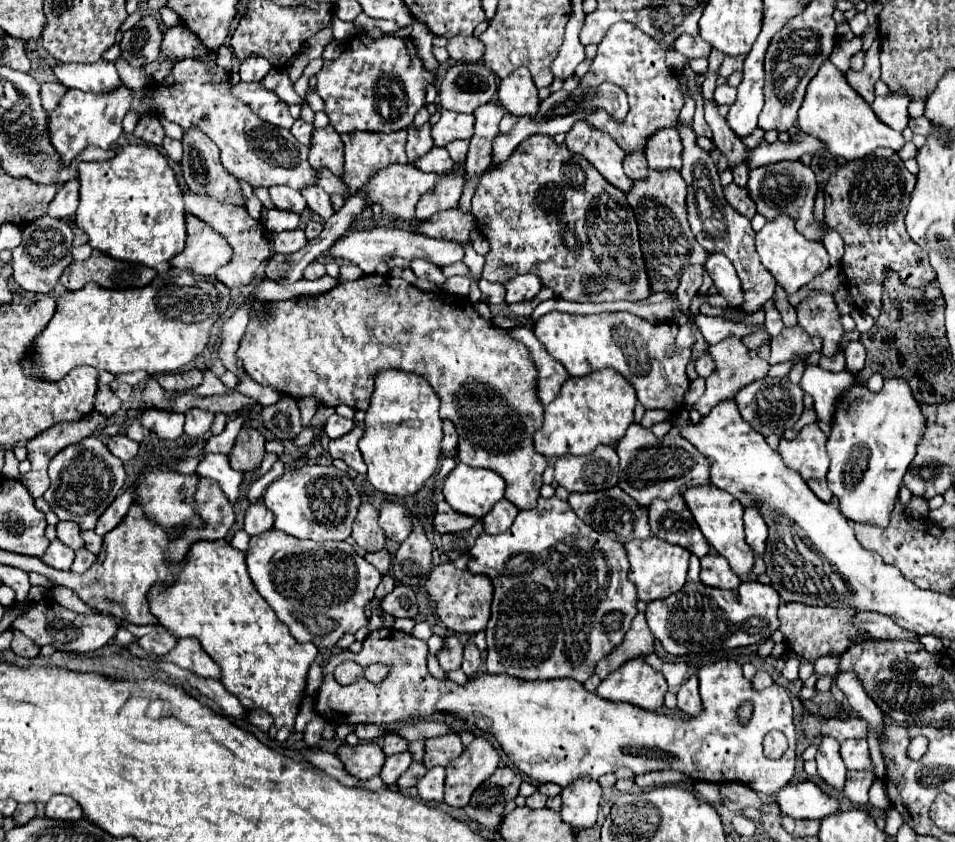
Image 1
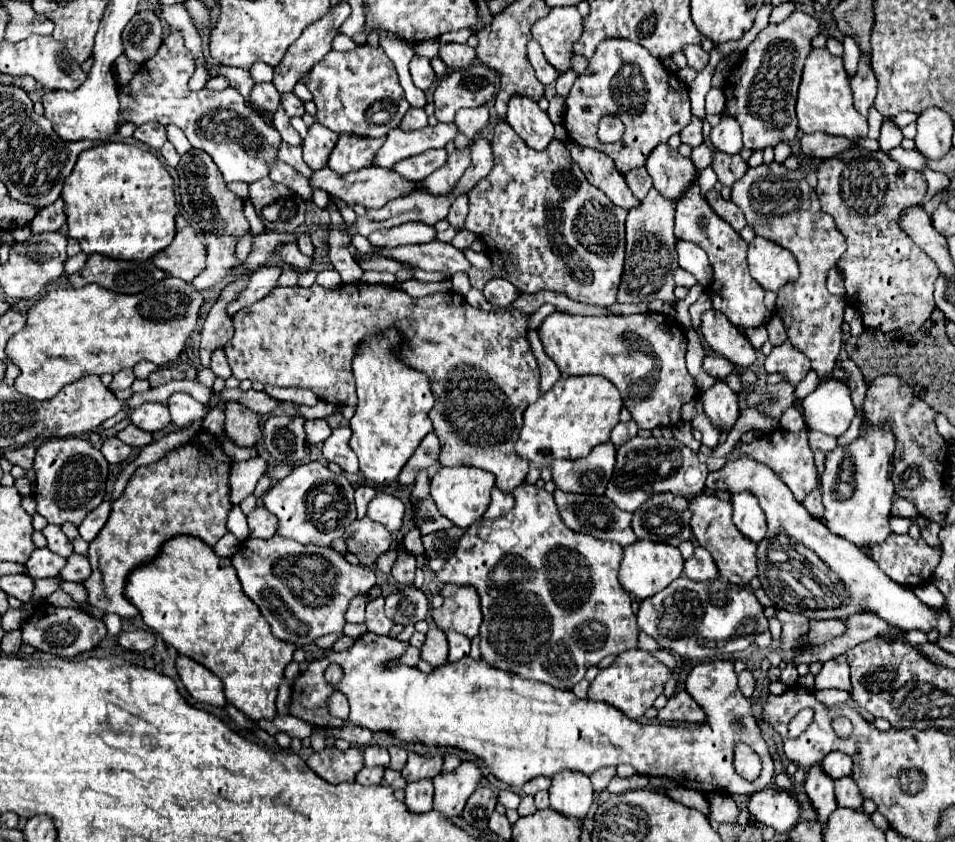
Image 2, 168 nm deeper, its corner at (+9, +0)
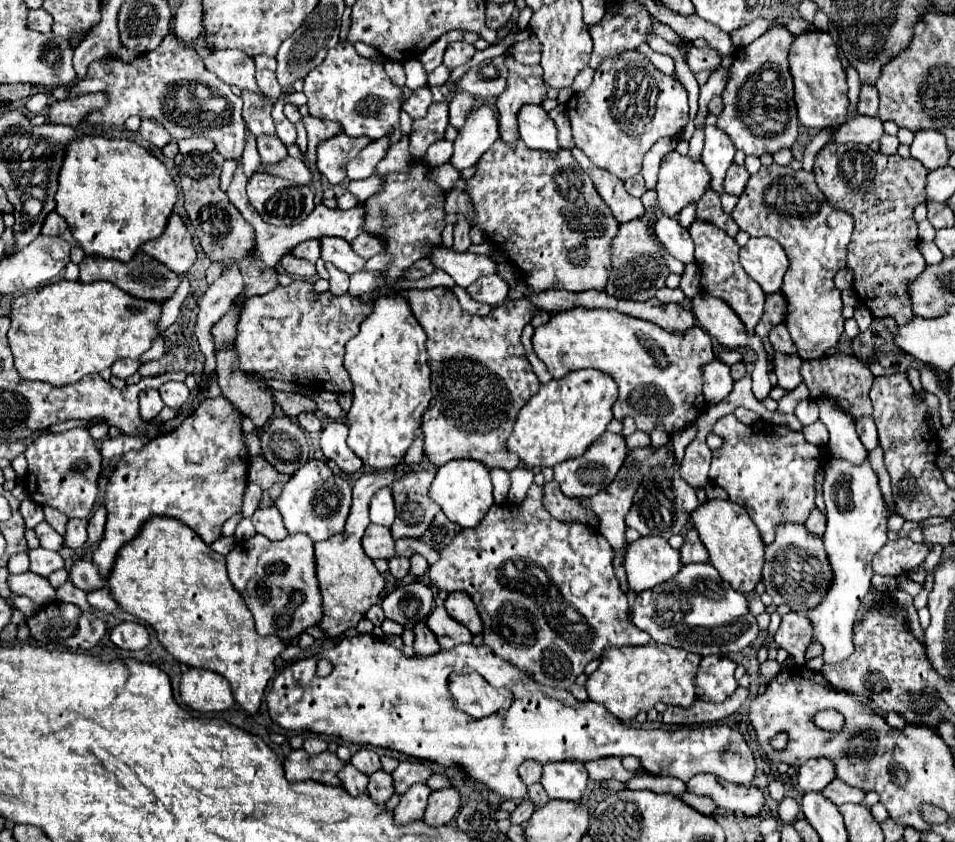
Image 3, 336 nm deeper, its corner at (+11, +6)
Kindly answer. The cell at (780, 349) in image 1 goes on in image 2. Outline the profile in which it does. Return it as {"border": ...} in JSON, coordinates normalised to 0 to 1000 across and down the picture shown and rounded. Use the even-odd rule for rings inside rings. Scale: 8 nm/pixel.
{"border":[[[822,405],[814,412],[809,412],[809,417],[803,422],[801,438],[803,438],[803,443],[816,441],[822,445],[822,452],[835,457],[849,438],[849,431],[847,431],[847,426],[843,426],[843,422],[837,414],[832,414],[826,405]]]}

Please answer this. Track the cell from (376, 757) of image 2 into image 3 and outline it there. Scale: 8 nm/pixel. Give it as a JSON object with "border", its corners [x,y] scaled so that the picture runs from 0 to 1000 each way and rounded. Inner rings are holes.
{"border":[[[380,887],[376,890],[370,899],[368,899],[368,909],[374,911],[378,918],[382,920],[388,920],[393,916],[399,913],[399,906],[397,906],[397,899],[395,894],[388,890],[388,887]]]}

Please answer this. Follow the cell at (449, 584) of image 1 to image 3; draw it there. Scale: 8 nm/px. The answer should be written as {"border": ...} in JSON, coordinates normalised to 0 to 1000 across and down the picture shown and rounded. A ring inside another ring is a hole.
{"border":[[[472,704],[466,714],[468,728],[481,740],[485,740],[495,754],[506,749],[506,740],[502,733],[502,726],[497,723],[497,716],[487,707],[487,704]]]}

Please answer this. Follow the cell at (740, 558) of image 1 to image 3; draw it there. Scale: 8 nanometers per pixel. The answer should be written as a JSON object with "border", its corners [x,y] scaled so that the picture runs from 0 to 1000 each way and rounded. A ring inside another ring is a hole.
{"border":[[[747,593],[736,600],[724,612],[726,624],[736,643],[736,647],[742,654],[745,671],[753,678],[753,683],[765,692],[768,700],[776,704],[791,702],[793,692],[799,688],[799,671],[801,671],[801,647],[795,638],[795,631],[791,628],[786,614],[782,614],[782,607],[768,595],[755,595]]]}

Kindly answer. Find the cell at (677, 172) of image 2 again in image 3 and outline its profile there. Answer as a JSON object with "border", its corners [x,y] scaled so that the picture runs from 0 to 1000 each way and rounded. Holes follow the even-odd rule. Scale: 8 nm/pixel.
{"border":[[[709,179],[698,182],[692,191],[688,217],[690,248],[701,258],[709,258],[715,246],[736,234],[742,213],[734,191],[724,191]]]}

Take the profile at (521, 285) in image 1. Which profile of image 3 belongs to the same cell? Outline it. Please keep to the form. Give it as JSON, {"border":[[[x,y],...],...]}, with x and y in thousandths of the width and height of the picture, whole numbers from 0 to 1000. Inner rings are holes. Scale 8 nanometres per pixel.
{"border":[[[508,327],[508,329],[502,329],[497,336],[493,336],[489,341],[489,348],[493,350],[493,355],[497,355],[502,360],[520,365],[523,360],[527,360],[531,355],[533,338],[523,327]]]}

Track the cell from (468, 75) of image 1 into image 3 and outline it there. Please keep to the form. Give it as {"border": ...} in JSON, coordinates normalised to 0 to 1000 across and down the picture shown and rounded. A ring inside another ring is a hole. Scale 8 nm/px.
{"border":[[[529,65],[506,72],[499,80],[493,80],[481,96],[479,108],[491,108],[497,115],[514,118],[529,108],[533,82],[529,77]]]}

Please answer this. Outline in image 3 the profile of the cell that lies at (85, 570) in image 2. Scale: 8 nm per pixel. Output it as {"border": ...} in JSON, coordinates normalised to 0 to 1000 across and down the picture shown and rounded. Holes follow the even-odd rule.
{"border":[[[83,664],[83,666],[74,673],[72,688],[76,690],[76,695],[81,695],[83,700],[87,700],[89,704],[108,700],[108,695],[110,695],[108,685],[106,685],[104,678],[102,678],[102,671],[95,669],[95,666],[91,666],[91,664]]]}

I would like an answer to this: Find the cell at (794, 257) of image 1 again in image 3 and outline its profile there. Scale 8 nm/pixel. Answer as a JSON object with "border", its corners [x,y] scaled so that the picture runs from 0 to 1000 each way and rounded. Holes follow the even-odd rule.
{"border":[[[788,281],[774,298],[774,312],[780,324],[791,331],[801,350],[809,350],[818,346],[820,327],[826,317],[824,303],[820,293],[805,281]]]}

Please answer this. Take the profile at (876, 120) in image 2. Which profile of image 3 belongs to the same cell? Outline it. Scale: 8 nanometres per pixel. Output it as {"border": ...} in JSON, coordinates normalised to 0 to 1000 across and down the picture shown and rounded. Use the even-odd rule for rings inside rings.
{"border":[[[897,137],[889,146],[881,148],[879,156],[874,156],[872,167],[912,172],[914,167],[920,167],[923,163],[925,163],[925,144],[920,139]]]}

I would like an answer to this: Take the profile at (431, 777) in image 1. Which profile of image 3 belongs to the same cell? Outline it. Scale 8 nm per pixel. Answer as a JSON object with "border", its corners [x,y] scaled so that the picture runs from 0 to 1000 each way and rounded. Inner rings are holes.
{"border":[[[435,930],[418,951],[418,956],[412,961],[412,975],[416,980],[424,980],[428,975],[437,975],[443,970],[447,958],[447,947],[451,937],[443,930]]]}

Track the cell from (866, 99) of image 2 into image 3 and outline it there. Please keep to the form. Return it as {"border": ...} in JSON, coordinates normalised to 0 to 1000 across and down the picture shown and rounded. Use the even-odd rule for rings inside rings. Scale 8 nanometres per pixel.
{"border":[[[904,101],[902,103],[902,113],[899,113],[899,134],[902,137],[910,137],[910,139],[918,139],[920,137],[920,113],[918,106],[914,101]]]}

